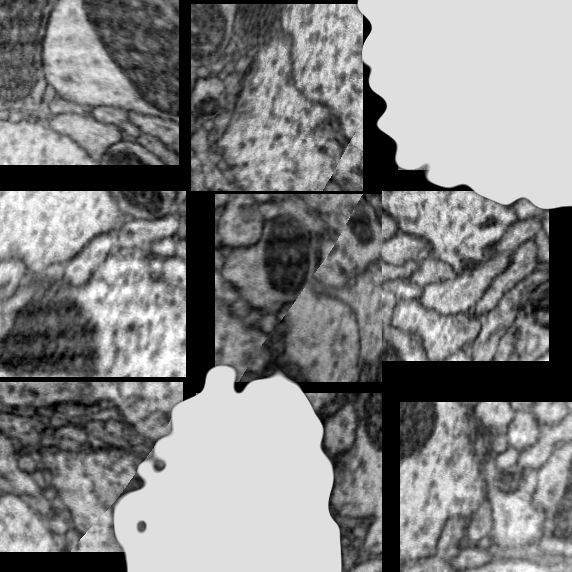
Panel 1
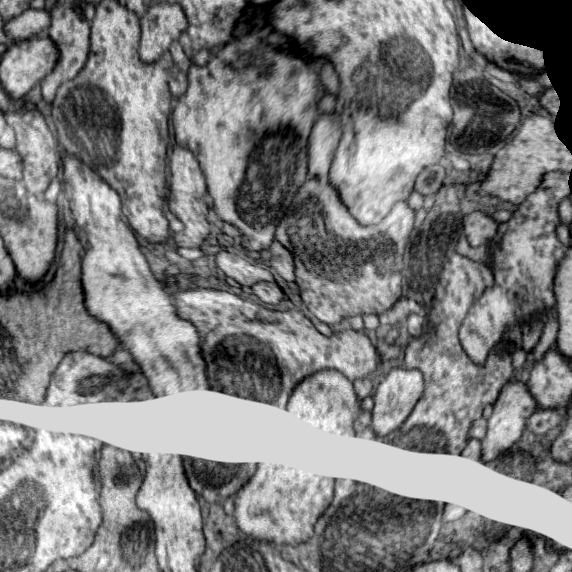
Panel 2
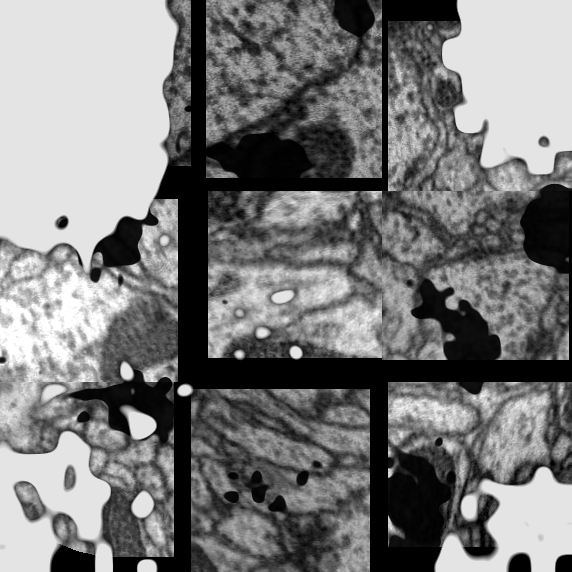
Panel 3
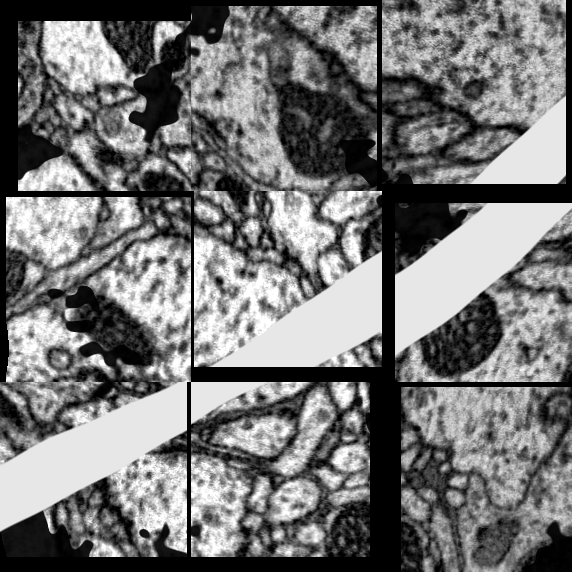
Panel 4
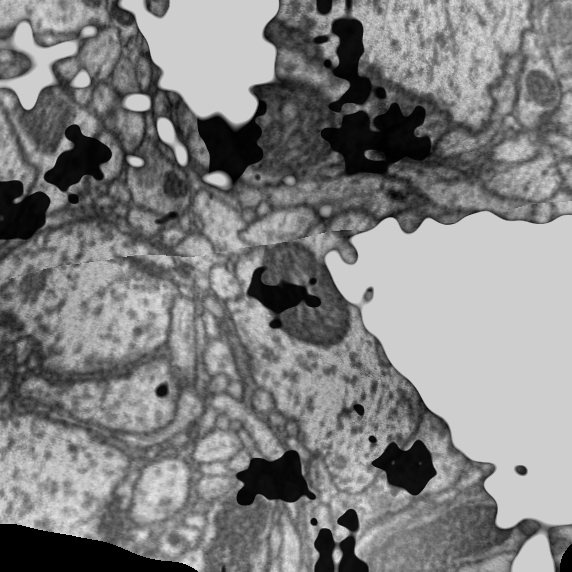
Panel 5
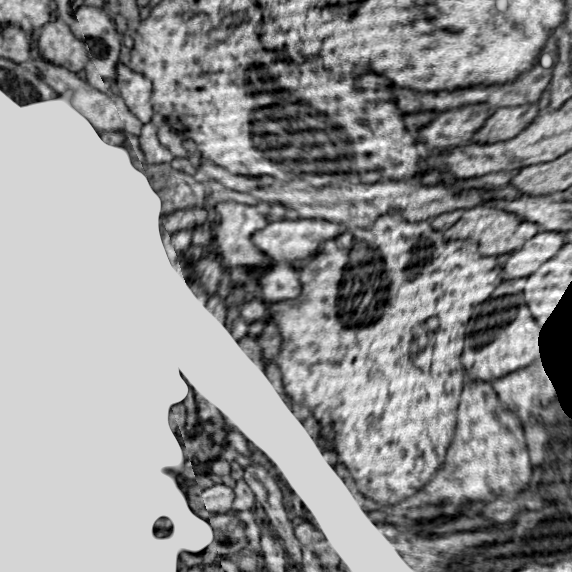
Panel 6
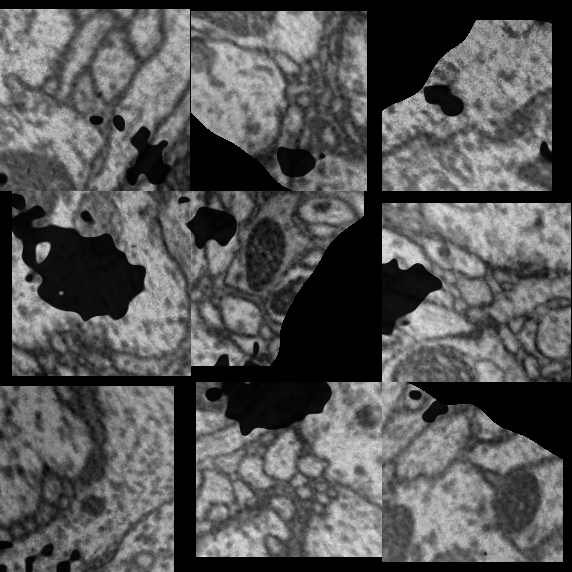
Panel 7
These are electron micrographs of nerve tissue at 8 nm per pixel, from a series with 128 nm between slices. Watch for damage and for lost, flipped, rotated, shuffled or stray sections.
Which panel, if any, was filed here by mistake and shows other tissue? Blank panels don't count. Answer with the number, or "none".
2

